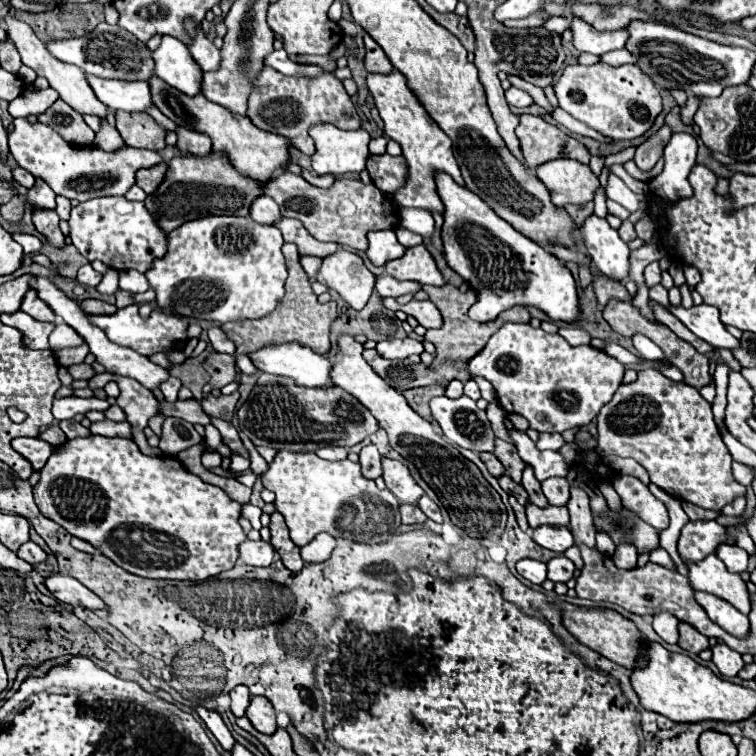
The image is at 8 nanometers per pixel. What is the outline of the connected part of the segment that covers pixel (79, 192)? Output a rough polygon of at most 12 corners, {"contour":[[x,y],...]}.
{"contour":[[15,118],[9,152],[53,192],[77,202],[123,196],[161,162],[127,146],[73,146]]}

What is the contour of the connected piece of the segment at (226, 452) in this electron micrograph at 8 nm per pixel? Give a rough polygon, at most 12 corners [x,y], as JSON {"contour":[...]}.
{"contour":[[213,424],[205,426],[203,442],[207,448],[217,450],[229,458],[231,450],[221,440]]}

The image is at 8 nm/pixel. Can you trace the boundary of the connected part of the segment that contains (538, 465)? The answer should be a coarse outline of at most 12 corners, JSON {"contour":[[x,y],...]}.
{"contour":[[511,428],[521,460],[543,482],[567,476],[569,464],[557,452],[537,450],[527,432]]}

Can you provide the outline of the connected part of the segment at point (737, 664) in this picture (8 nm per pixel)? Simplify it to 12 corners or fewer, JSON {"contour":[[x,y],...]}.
{"contour":[[715,644],[711,660],[723,676],[737,676],[741,654]]}

